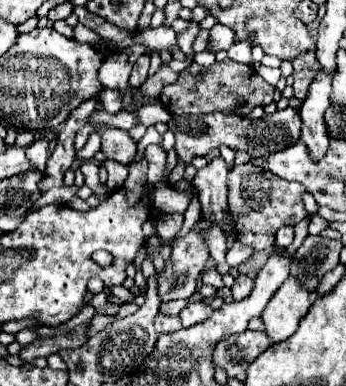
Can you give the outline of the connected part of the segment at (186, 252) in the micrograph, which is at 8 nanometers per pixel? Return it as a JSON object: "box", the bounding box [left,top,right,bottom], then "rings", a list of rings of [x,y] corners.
{"box":[158,228,208,300],"rings":[[[192,228],[188,236],[172,246],[172,256],[166,260],[166,270],[158,274],[160,300],[190,298],[196,292],[196,282],[208,264],[208,246]]]}

